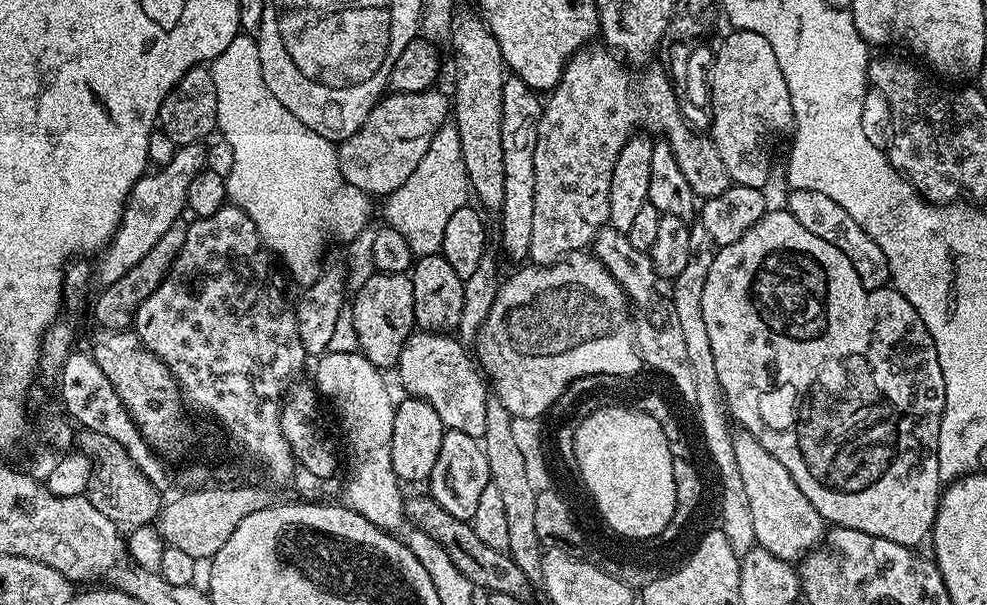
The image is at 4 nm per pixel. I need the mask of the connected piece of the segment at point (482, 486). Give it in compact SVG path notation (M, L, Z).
M445 431L442 438L442 450L438 450L434 470L426 481L431 499L438 502L442 510L454 514L454 518L470 522L474 518L474 509L478 506L482 490L486 490L491 478L490 462L486 462L483 443L470 434Z

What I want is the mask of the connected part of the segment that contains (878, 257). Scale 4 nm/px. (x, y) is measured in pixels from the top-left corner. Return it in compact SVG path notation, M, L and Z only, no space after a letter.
M797 188L791 189L787 194L786 211L794 214L798 223L806 226L810 234L818 234L818 238L826 238L830 246L838 246L838 250L842 250L842 254L850 258L850 266L854 266L858 282L862 282L864 289L869 292L889 283L888 263L886 254L882 254L882 246L878 246L878 242L874 242L874 238L870 238L870 234L866 234L866 230L862 230L862 226L858 226L858 222L854 222L854 218L850 218L850 214L846 214L846 210L838 206L838 202L834 202L834 198L826 198L826 194L818 194L816 190Z

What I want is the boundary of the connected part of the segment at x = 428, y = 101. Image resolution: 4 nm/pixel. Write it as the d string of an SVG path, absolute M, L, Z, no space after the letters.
M436 91L392 92L377 102L366 122L338 148L340 173L350 186L358 186L373 198L386 198L414 174L414 166L430 148L430 138L450 116L449 97Z

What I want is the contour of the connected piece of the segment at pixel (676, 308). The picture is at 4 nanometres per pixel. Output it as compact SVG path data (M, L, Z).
M696 222L691 225L692 233L690 242L692 243L692 253L690 262L682 269L682 274L678 274L676 279L671 281L672 288L672 312L676 315L675 327L686 338L686 354L690 357L690 374L693 378L691 395L696 395L696 420L700 423L700 436L704 439L704 448L712 455L712 460L716 463L716 472L720 475L720 484L724 489L720 492L720 520L718 526L726 534L730 546L736 556L746 555L756 544L754 534L754 518L750 515L750 502L746 498L746 486L742 486L742 474L738 474L738 462L734 462L734 446L732 445L732 432L728 424L730 418L726 413L726 406L722 401L720 383L718 382L718 370L714 370L714 349L710 347L710 337L706 334L706 321L702 319L702 290L706 287L706 274L712 265L714 248L710 234L706 234L704 227Z

